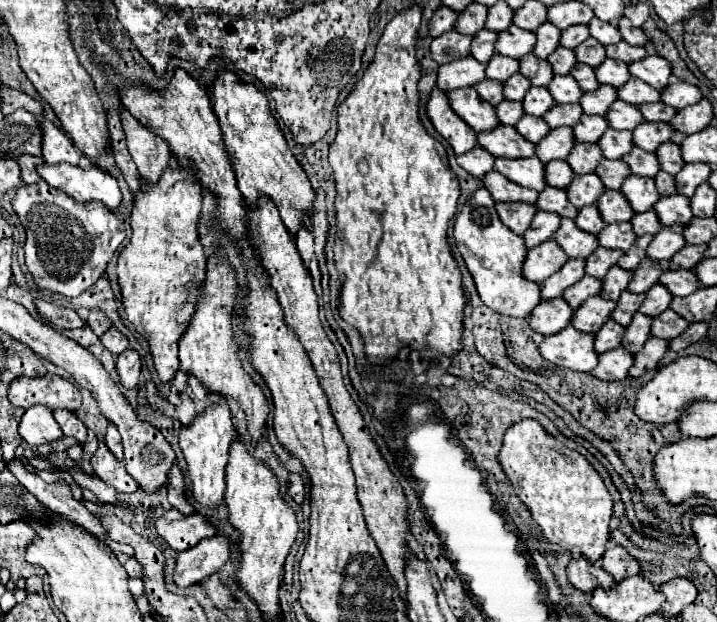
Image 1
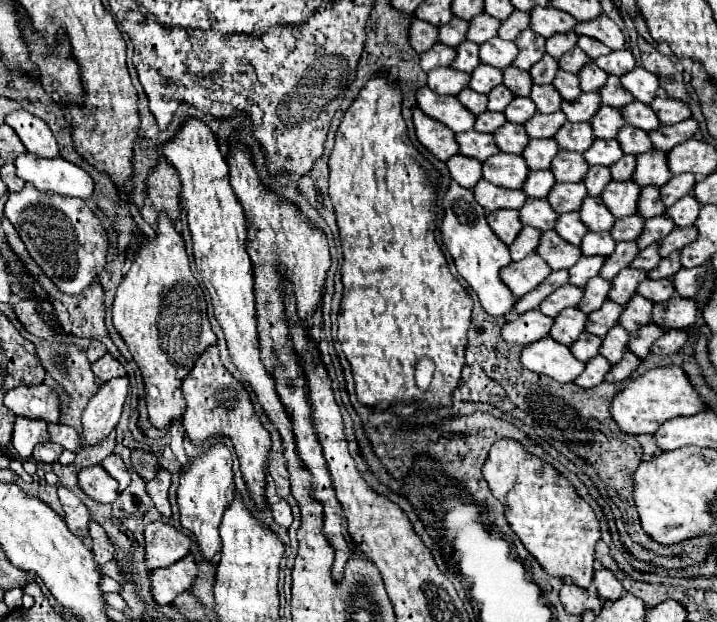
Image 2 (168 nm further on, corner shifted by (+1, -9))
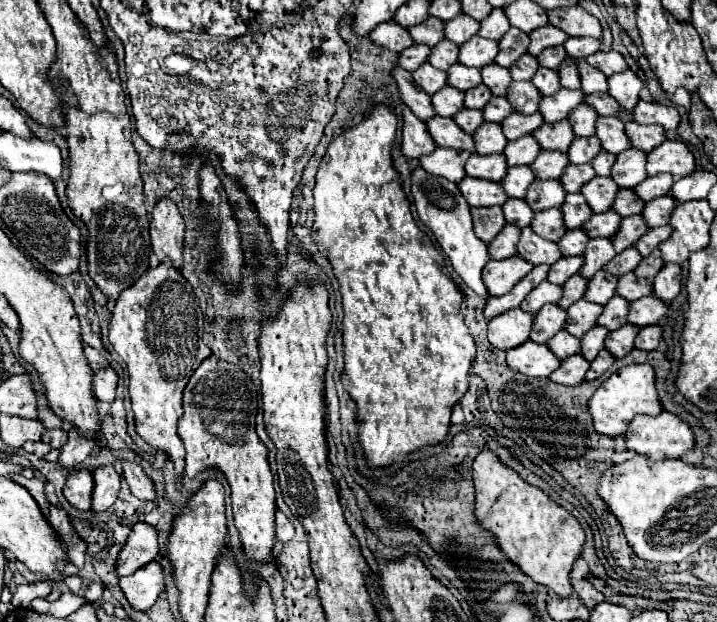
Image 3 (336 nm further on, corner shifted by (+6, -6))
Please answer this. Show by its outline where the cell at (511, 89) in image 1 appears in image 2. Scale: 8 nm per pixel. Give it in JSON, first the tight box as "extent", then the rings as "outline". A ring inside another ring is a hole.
{"extent":[487,85,513,111],"outline":[[[497,85],[491,93],[489,93],[489,103],[487,109],[489,111],[505,111],[505,107],[513,101],[513,93],[507,91],[503,85]]]}

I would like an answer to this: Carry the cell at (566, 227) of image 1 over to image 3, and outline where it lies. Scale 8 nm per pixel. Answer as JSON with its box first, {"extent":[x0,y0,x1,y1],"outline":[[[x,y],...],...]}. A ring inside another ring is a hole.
{"extent":[516,228,562,266],"outline":[[[522,228],[522,234],[520,234],[518,246],[516,246],[516,254],[534,266],[536,264],[548,264],[550,266],[562,258],[558,244],[536,236],[532,232],[532,228]]]}

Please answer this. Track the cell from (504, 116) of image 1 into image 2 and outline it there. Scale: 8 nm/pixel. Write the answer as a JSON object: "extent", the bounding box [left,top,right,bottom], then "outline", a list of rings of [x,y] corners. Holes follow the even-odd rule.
{"extent":[475,111,507,133],"outline":[[[485,111],[481,115],[477,115],[477,123],[475,123],[475,131],[483,131],[483,133],[495,133],[499,127],[503,127],[507,123],[503,113],[493,113],[493,111]]]}

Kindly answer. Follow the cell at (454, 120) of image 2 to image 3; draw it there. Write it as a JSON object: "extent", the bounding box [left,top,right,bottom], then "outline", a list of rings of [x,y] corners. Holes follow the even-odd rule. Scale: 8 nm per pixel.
{"extent":[392,68,436,120],"outline":[[[394,68],[394,70],[392,70],[392,78],[394,78],[396,84],[398,84],[400,100],[402,100],[420,120],[428,120],[428,118],[432,118],[432,116],[436,114],[434,108],[432,108],[430,96],[414,84],[414,80],[412,80],[412,76],[410,76],[408,70],[404,70],[404,68]]]}

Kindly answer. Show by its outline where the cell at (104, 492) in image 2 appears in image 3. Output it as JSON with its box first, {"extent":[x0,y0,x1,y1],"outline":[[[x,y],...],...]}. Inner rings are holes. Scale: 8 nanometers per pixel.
{"extent":[62,470,94,510],"outline":[[[72,470],[66,478],[66,484],[62,488],[64,498],[76,508],[76,510],[90,510],[90,494],[94,488],[92,474],[88,470]]]}

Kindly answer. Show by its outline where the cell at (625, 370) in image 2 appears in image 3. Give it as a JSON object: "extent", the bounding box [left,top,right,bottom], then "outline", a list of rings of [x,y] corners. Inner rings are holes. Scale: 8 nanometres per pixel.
{"extent":[584,350,614,380],"outline":[[[600,350],[600,356],[596,358],[596,360],[592,360],[590,362],[590,372],[586,374],[586,378],[584,380],[592,380],[592,378],[600,378],[610,366],[614,364],[614,358],[612,358],[612,354],[608,354],[606,350]]]}

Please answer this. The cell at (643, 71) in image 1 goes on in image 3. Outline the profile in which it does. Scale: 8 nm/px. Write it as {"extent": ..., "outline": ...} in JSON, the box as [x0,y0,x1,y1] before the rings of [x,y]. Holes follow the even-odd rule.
{"extent":[608,70,642,112],"outline":[[[626,70],[626,72],[620,72],[620,74],[614,74],[610,76],[608,80],[608,94],[618,100],[618,104],[626,110],[626,112],[632,112],[636,102],[638,102],[638,92],[642,90],[642,80],[632,72],[632,70]]]}

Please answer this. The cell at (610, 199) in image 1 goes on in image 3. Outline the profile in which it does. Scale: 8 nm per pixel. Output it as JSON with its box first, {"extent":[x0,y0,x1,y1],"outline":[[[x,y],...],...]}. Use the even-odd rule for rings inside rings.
{"extent":[562,194,594,228],"outline":[[[566,194],[564,204],[562,204],[562,216],[564,216],[564,226],[570,228],[580,228],[594,212],[586,204],[584,196],[580,194]]]}

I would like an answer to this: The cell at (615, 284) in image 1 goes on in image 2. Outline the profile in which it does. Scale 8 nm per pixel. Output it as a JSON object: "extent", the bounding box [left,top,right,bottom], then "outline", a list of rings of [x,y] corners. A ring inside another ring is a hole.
{"extent":[579,277,611,313],"outline":[[[601,277],[591,279],[585,287],[585,297],[581,299],[579,309],[587,311],[587,313],[601,309],[601,305],[609,299],[609,291],[611,291],[611,281],[605,281]]]}

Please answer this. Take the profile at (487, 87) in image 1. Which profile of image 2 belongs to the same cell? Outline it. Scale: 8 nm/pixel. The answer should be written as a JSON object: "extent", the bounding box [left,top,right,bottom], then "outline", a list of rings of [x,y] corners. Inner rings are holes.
{"extent":[457,87,487,115],"outline":[[[467,87],[465,91],[461,91],[461,93],[457,95],[457,99],[459,99],[471,113],[475,113],[475,115],[481,115],[481,113],[487,111],[487,107],[485,107],[487,95],[481,95],[481,93],[477,93],[477,91],[469,89],[469,87]]]}

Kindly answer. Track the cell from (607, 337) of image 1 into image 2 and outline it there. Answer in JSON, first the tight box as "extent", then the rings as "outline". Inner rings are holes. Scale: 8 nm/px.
{"extent":[571,333,603,363],"outline":[[[583,333],[573,345],[571,345],[571,353],[581,359],[583,363],[587,363],[591,357],[595,357],[601,349],[601,343],[603,339],[595,337],[595,335],[589,335],[589,333]]]}

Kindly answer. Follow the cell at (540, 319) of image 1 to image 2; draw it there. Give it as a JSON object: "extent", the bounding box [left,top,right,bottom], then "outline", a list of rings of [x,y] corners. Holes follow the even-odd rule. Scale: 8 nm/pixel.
{"extent":[501,309,553,345],"outline":[[[539,309],[519,315],[517,319],[509,321],[501,335],[507,343],[519,343],[519,345],[531,345],[543,337],[549,335],[549,327],[553,327],[553,317],[543,315]]]}

